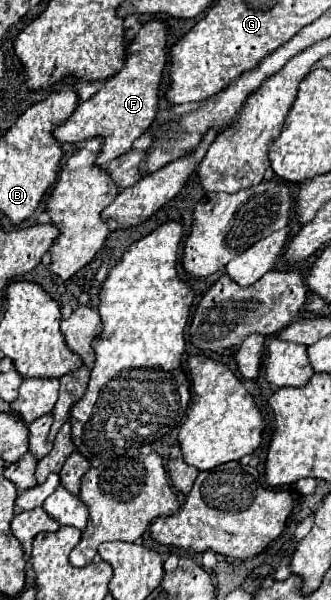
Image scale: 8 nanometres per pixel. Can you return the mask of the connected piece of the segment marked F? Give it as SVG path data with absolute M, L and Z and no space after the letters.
M150 20L142 26L142 30L132 40L126 64L124 68L108 78L108 82L86 102L80 102L74 114L54 130L54 136L66 144L66 142L80 142L94 136L104 136L102 152L98 154L96 162L100 166L108 164L112 158L128 152L132 148L132 142L150 128L156 112L158 112L158 100L160 100L160 84L162 84L162 72L166 70L166 42L168 42L170 28L162 20Z

